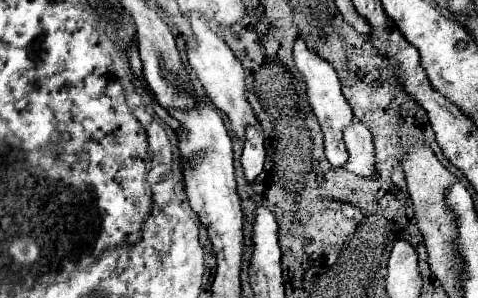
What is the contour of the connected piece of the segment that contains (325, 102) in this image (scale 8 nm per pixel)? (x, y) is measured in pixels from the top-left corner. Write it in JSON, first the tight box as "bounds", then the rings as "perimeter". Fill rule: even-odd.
{"bounds":[293,37,353,167],"perimeter":[[[297,37],[295,47],[293,47],[293,57],[295,57],[295,65],[297,65],[299,73],[303,75],[305,83],[307,83],[309,103],[311,103],[313,113],[317,115],[317,119],[321,123],[321,129],[323,129],[323,135],[325,135],[325,155],[327,155],[329,163],[333,167],[343,167],[347,163],[347,157],[349,157],[345,141],[343,141],[343,129],[347,125],[351,125],[353,111],[351,111],[347,99],[341,93],[339,77],[337,77],[335,69],[327,61],[323,61],[323,57],[317,55],[317,51],[307,49],[307,43],[303,41],[303,37]]]}

